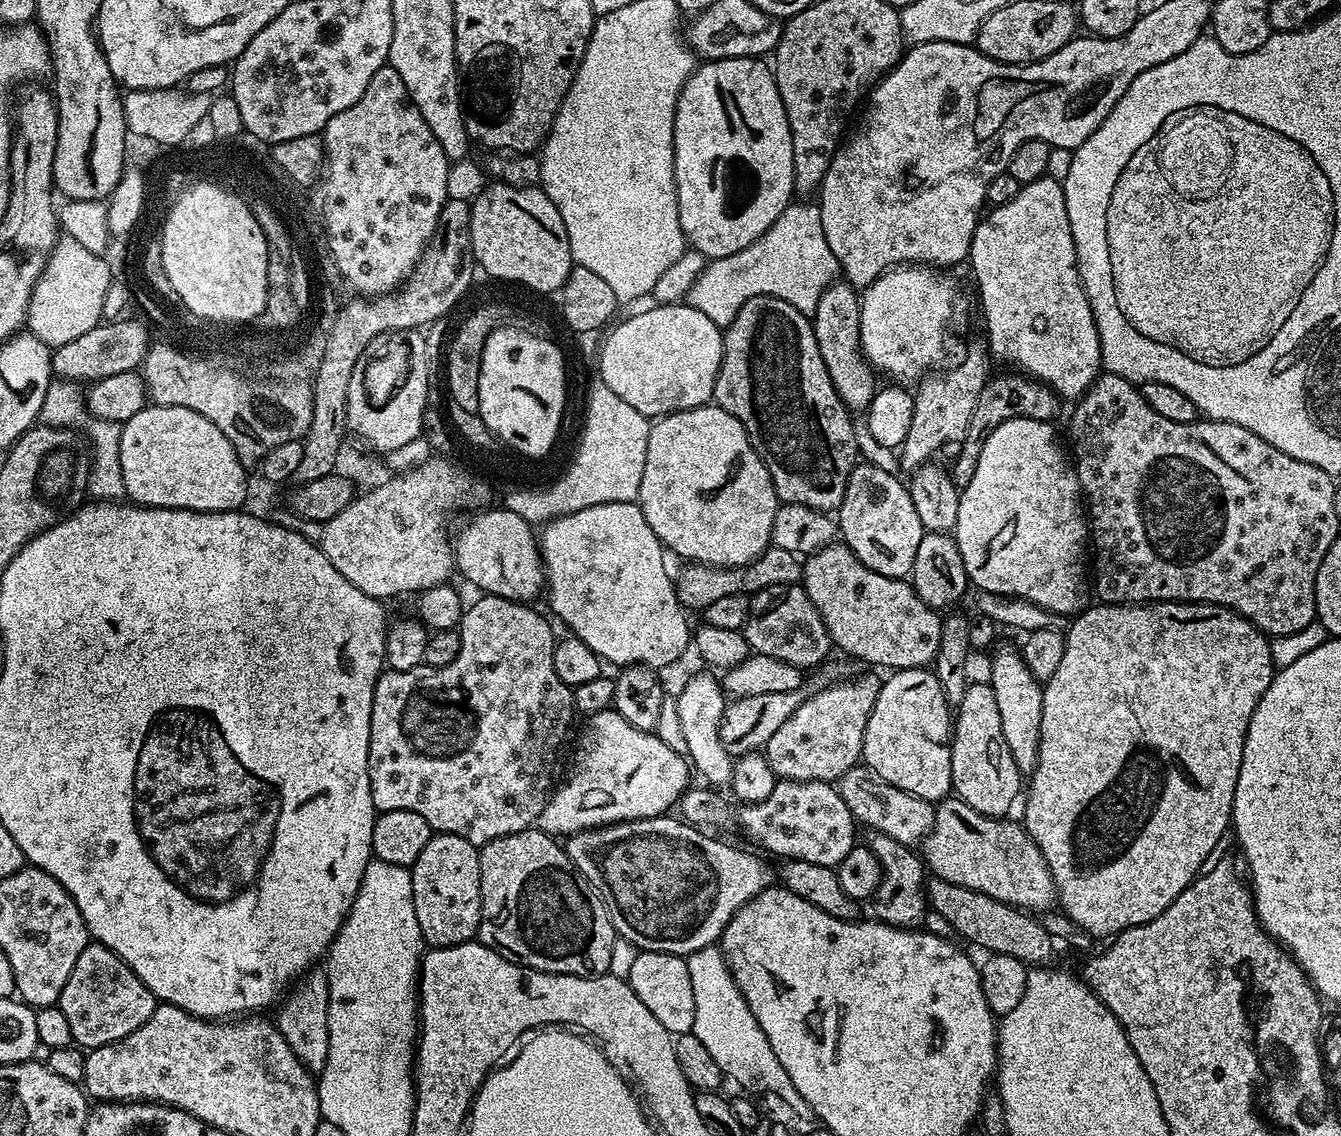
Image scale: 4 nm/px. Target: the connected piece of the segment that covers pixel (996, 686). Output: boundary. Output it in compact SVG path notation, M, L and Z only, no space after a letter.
M999 648L991 653L990 683L994 690L994 699L998 702L998 714L1002 718L1002 735L1006 737L1006 746L1010 746L1010 754L1014 754L1014 766L1018 766L1022 774L1030 774L1038 762L1044 690L1041 681L1036 680L1034 674L1030 674L1023 655L1017 649L1015 652L1012 648Z

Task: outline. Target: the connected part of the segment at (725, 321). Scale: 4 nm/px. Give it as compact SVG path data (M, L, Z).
M793 202L776 219L774 226L750 242L750 246L738 250L738 254L708 260L702 274L698 274L694 286L688 291L686 300L723 330L730 326L730 322L734 322L738 310L742 310L742 306L755 296L782 298L790 302L794 310L812 314L819 298L837 276L834 250L830 250L826 234L822 234L819 203Z

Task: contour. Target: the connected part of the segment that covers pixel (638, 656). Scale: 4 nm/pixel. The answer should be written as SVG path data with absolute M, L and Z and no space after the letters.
M610 502L609 504L590 506L589 509L578 510L576 513L568 513L548 521L543 525L542 531L544 533L539 533L538 543L540 545L540 558L544 562L546 597L548 596L548 604L552 607L553 613L551 612L551 615L553 617L560 616L561 622L569 628L567 631L571 635L577 636L582 642L586 642L586 646L590 650L594 650L594 654L600 657L601 661L608 663L609 660L610 663L616 664L615 666L642 664L653 670L661 670L660 668L666 667L667 664L674 663L687 648L689 651L690 628L688 632L688 620L684 617L686 609L676 597L674 576L673 573L672 576L668 573L668 564L664 561L666 549L654 534L654 530L650 530L639 503Z

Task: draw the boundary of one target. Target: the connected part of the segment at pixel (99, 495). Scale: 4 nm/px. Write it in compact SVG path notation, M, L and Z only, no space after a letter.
M53 379L52 385L46 390L46 398L42 402L40 410L39 423L50 428L74 428L82 430L90 445L90 455L92 457L92 468L88 472L88 490L87 495L93 501L106 500L116 502L124 496L124 483L122 482L122 462L120 461L120 429L121 425L114 422L106 422L90 418L85 393L82 391L79 383L71 380Z

